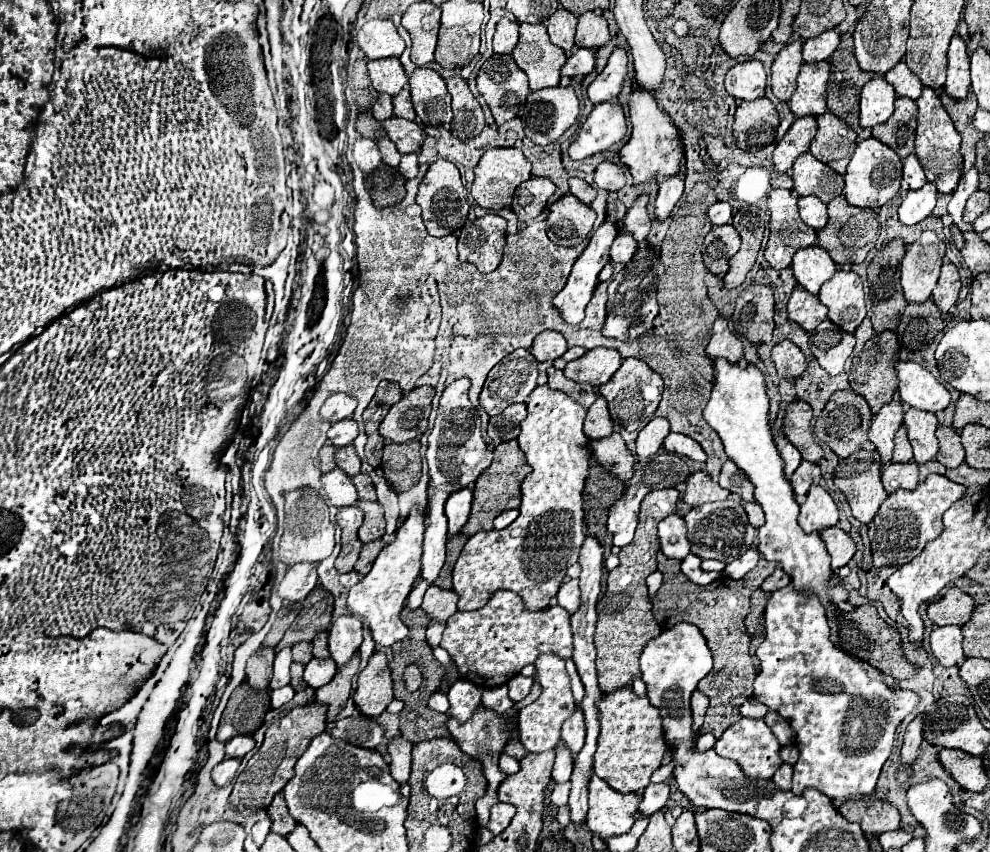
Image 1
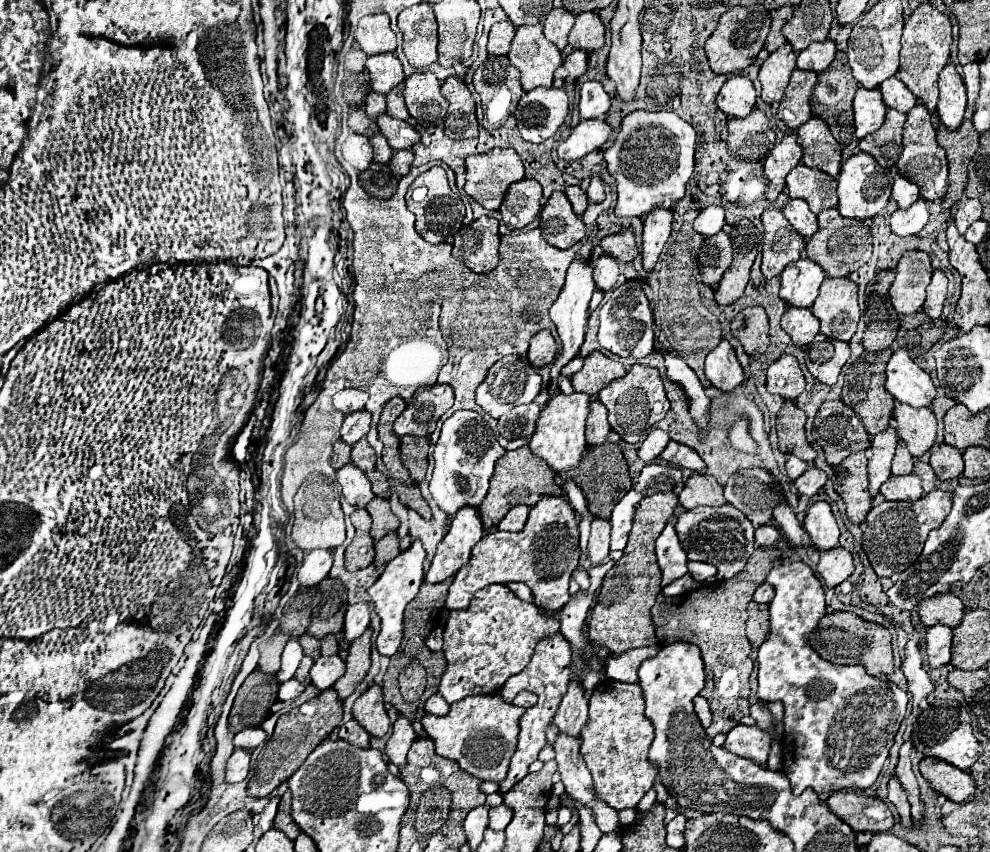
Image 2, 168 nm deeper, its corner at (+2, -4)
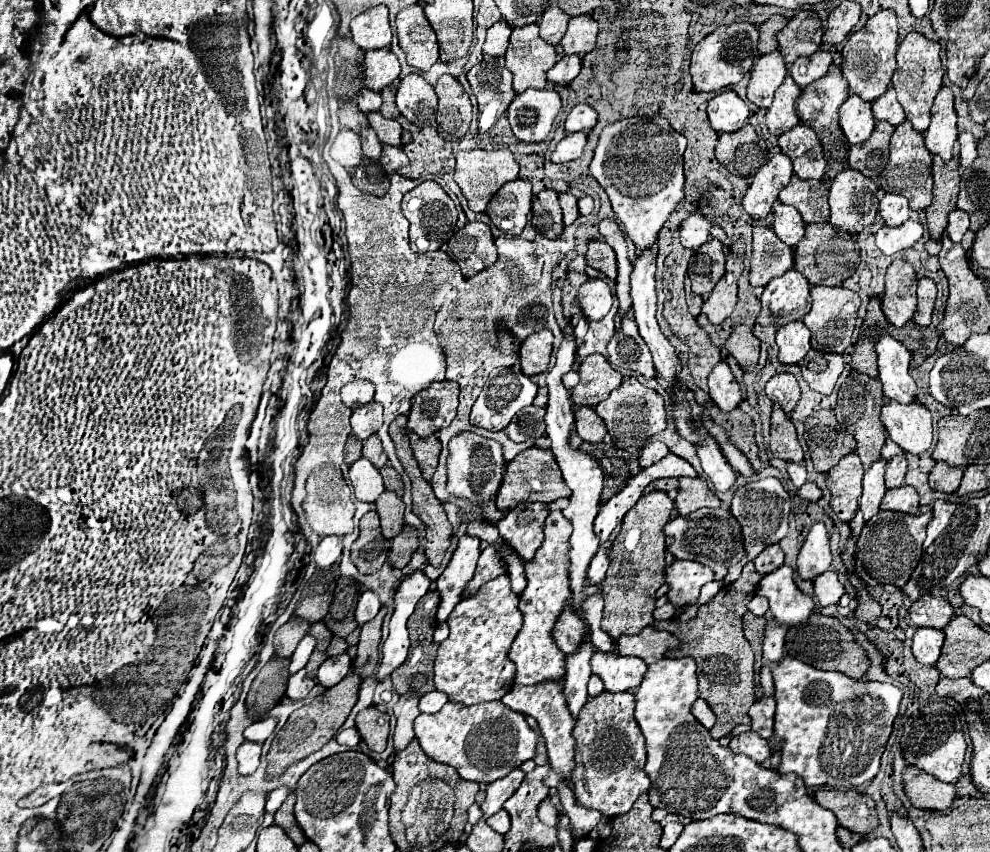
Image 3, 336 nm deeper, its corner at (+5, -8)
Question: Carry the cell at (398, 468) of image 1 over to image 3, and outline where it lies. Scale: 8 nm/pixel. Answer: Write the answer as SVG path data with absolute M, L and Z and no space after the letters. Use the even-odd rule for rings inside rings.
M409 434L411 440L411 450L415 454L415 460L421 468L421 474L425 480L431 480L435 468L437 468L437 458L439 458L439 450L441 444L437 440L437 436L429 436L429 438L419 438L417 434Z

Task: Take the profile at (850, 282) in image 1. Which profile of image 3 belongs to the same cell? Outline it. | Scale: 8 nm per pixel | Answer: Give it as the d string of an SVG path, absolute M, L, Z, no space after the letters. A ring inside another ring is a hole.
M813 286L811 288L813 306L809 314L805 314L803 322L811 330L811 346L821 352L843 352L851 344L851 334L855 328L855 318L859 310L859 294L847 290L843 286Z

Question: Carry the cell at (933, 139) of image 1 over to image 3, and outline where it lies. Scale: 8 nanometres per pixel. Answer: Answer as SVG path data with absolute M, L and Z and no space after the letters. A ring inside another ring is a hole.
M905 120L899 124L891 136L891 146L889 146L889 164L887 170L881 172L881 182L887 192L903 194L909 200L911 210L925 210L929 202L933 200L933 174L931 174L931 164L933 158L929 150L925 150L923 134L913 130L913 124Z

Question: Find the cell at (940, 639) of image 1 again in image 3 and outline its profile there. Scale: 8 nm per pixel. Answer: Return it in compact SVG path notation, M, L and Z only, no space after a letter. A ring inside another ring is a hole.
M919 628L913 636L913 656L919 664L935 666L941 656L943 632L935 628Z

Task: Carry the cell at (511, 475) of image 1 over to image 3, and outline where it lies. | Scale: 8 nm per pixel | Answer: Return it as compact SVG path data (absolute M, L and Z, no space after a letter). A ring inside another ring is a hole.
M527 448L523 450L521 454L517 454L509 464L507 464L507 470L505 470L505 476L503 476L503 482L497 490L497 498L495 498L495 504L499 510L513 510L515 506L519 504L525 504L525 502L543 502L543 504L549 504L549 502L555 502L557 498L565 498L569 496L571 490L567 488L567 484L563 482L563 476L561 476L561 470L551 454L551 450L543 450L543 448Z

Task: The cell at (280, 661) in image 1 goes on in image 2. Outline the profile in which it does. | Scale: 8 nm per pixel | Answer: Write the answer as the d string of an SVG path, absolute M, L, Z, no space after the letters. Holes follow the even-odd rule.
M292 638L292 640L288 642L288 646L284 648L284 654L282 654L282 666L280 666L278 674L276 674L276 678L278 678L280 684L286 682L286 680L290 680L290 678L294 676L294 672L298 670L302 658L304 658L302 646L298 644L298 640Z

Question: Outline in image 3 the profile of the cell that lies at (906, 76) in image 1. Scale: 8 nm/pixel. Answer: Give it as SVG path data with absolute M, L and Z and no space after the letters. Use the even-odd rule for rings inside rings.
M889 86L885 94L881 94L873 102L873 114L875 114L875 120L885 120L893 126L899 126L905 120L905 110L901 110L901 104L897 102L897 94L893 86Z

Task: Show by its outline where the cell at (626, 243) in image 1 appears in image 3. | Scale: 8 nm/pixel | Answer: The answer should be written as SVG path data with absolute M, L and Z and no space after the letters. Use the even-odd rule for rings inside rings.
M589 278L579 288L577 300L587 320L601 320L613 304L613 290L605 278Z

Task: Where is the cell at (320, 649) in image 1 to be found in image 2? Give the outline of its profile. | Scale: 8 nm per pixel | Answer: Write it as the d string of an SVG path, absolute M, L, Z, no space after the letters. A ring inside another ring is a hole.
M328 634L322 640L322 656L332 656L332 654L338 654L338 640L334 634Z

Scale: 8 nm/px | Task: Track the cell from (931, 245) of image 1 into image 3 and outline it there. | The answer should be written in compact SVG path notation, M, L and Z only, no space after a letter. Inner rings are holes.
M897 258L887 268L881 308L897 328L913 318L917 308L917 272L909 262Z

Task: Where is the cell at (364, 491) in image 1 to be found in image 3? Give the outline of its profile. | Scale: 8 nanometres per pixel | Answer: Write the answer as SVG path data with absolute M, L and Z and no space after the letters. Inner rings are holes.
M383 466L381 470L379 470L383 476L383 482L385 482L385 488L389 490L389 492L395 492L397 496L403 496L403 482L401 482L401 478L399 478L399 474L393 470L393 468L389 468L389 466Z

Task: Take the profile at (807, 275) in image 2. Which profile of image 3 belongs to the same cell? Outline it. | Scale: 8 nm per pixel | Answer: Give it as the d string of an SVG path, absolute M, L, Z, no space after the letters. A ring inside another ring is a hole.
M795 268L783 276L773 278L761 296L761 314L759 324L783 326L793 320L801 320L811 310L811 284Z

